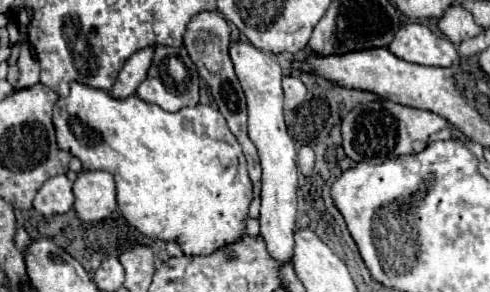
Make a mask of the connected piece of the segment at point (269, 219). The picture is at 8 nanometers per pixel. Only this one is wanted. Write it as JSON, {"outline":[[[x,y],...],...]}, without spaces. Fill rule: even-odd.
{"outline":[[[231,42],[229,54],[235,64],[235,74],[247,98],[249,114],[249,138],[259,150],[263,168],[263,188],[261,188],[261,236],[267,242],[267,250],[275,260],[289,262],[293,252],[293,228],[297,210],[297,152],[287,126],[283,122],[283,90],[281,90],[281,66],[273,54],[257,50],[249,42]]]}

